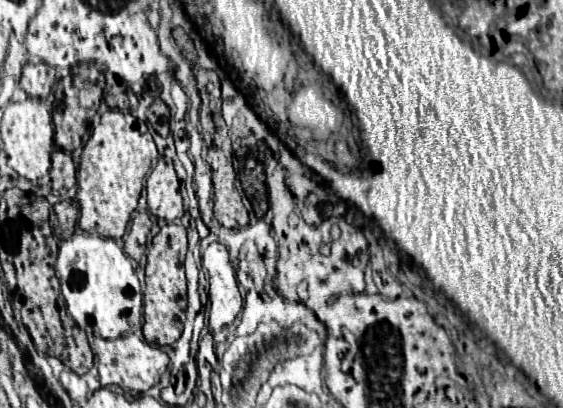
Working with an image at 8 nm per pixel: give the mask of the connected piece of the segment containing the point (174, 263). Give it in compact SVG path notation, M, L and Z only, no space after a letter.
M164 224L152 238L146 264L146 292L144 292L144 338L150 344L168 346L174 344L184 328L186 316L186 276L184 256L188 250L186 228L178 224Z

